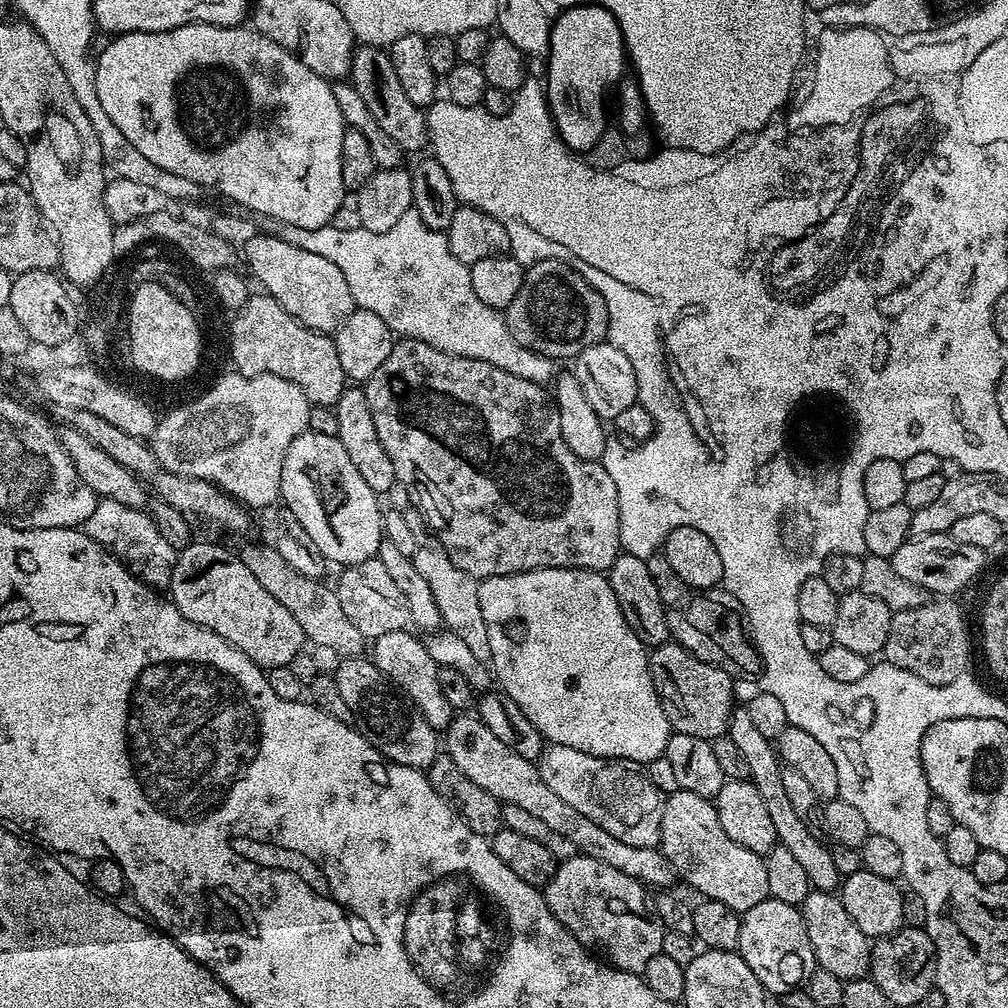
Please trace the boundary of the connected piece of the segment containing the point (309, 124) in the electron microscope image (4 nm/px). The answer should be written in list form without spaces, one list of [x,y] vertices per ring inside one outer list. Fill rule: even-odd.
[[[187,24],[169,32],[125,32],[109,40],[112,41],[101,50],[100,56],[98,52],[95,57],[98,99],[102,102],[102,110],[106,110],[106,115],[110,117],[110,122],[122,130],[126,142],[130,142],[130,146],[134,146],[142,158],[150,158],[154,166],[162,166],[162,170],[188,178],[200,184],[204,190],[216,187],[226,199],[249,208],[244,210],[257,212],[252,213],[257,217],[281,220],[299,228],[320,228],[332,222],[332,215],[345,203],[346,197],[342,182],[342,134],[346,125],[329,81],[314,74],[310,66],[303,64],[292,52],[278,46],[278,42],[270,42],[270,38],[248,26],[223,28],[209,24]]]

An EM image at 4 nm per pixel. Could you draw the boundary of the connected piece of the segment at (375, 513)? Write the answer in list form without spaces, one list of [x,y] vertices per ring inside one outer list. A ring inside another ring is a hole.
[[[309,430],[290,442],[282,462],[279,499],[302,522],[302,530],[309,532],[325,561],[333,560],[339,566],[366,562],[379,553],[380,544],[386,539],[381,497],[358,474],[358,466],[346,454],[339,436],[327,437]]]

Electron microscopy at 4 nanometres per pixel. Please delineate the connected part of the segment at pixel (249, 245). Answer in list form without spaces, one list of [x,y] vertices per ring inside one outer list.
[[[257,234],[242,245],[243,258],[249,270],[256,275],[257,282],[264,287],[261,289],[296,320],[302,321],[315,332],[335,333],[357,309],[350,286],[346,286],[346,278],[342,278],[342,270],[338,270],[334,262],[318,254],[310,254],[310,250],[290,246],[290,242],[282,242],[267,234]]]

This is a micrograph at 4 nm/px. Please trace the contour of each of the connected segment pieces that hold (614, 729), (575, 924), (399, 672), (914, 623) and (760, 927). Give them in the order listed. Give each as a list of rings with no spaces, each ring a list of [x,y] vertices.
[[[534,568],[530,572],[519,572],[513,576],[495,576],[482,580],[479,585],[478,598],[482,602],[482,618],[486,618],[486,634],[490,638],[490,668],[494,673],[495,683],[504,687],[503,695],[513,705],[516,703],[520,707],[521,714],[525,716],[523,719],[533,724],[545,741],[574,746],[574,750],[582,750],[582,754],[594,754],[607,760],[622,760],[636,766],[646,766],[654,758],[664,755],[670,729],[662,702],[652,685],[652,675],[648,669],[650,652],[640,641],[638,634],[630,630],[630,622],[626,622],[622,606],[618,606],[618,598],[614,598],[614,590],[610,590],[607,575],[585,568]]]
[[[577,854],[557,863],[554,878],[544,885],[544,901],[550,906],[554,918],[578,938],[578,942],[593,953],[599,954],[614,968],[623,972],[643,973],[646,962],[662,952],[665,927],[661,924],[645,885],[622,874],[598,858]]]
[[[394,630],[390,634],[375,637],[370,644],[370,659],[384,679],[391,682],[407,699],[413,708],[417,708],[437,730],[447,730],[452,725],[454,710],[450,702],[442,694],[438,686],[438,665],[430,658],[430,650],[426,650],[423,639],[412,630]]]
[[[934,600],[926,607],[893,613],[883,659],[910,670],[928,685],[948,685],[969,671],[972,642],[963,610],[954,600]]]
[[[771,898],[758,902],[758,906],[750,906],[750,910],[741,915],[738,951],[746,966],[754,970],[754,978],[758,978],[768,994],[783,994],[805,987],[810,974],[818,966],[799,907]]]

